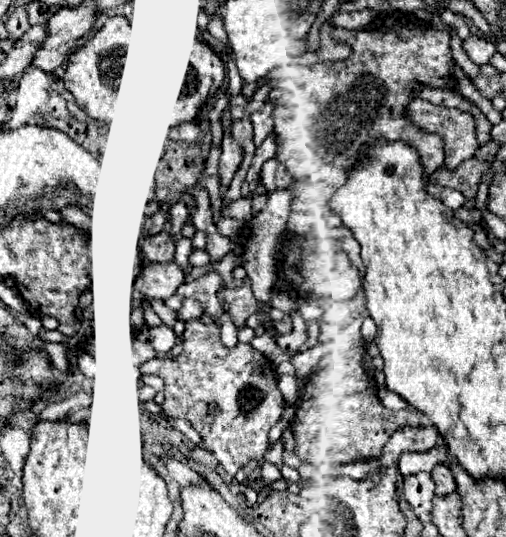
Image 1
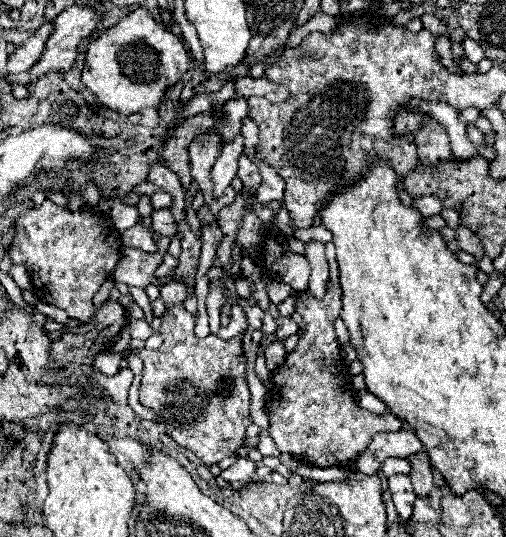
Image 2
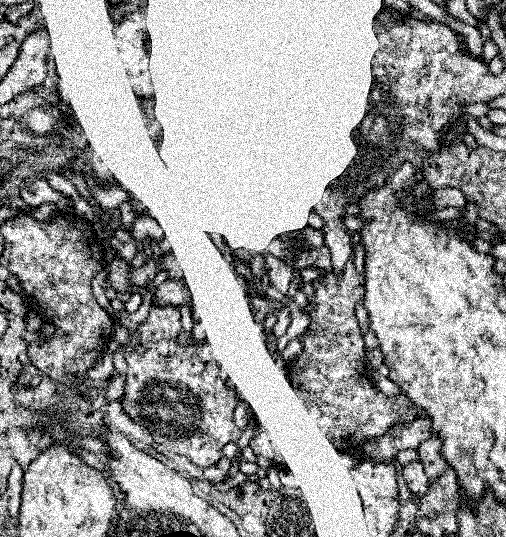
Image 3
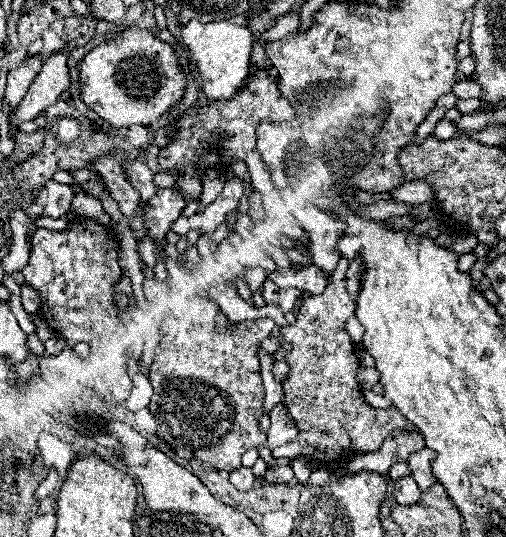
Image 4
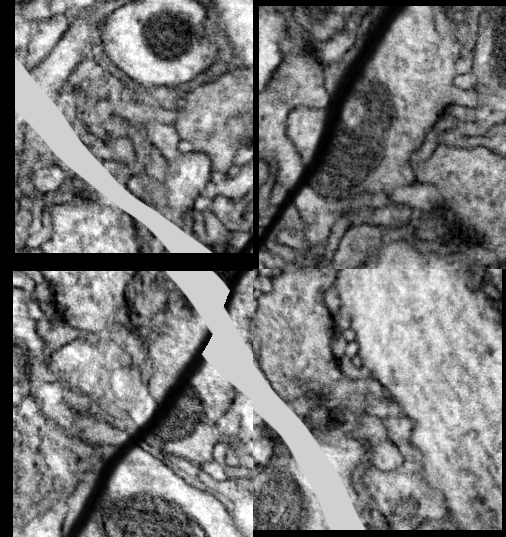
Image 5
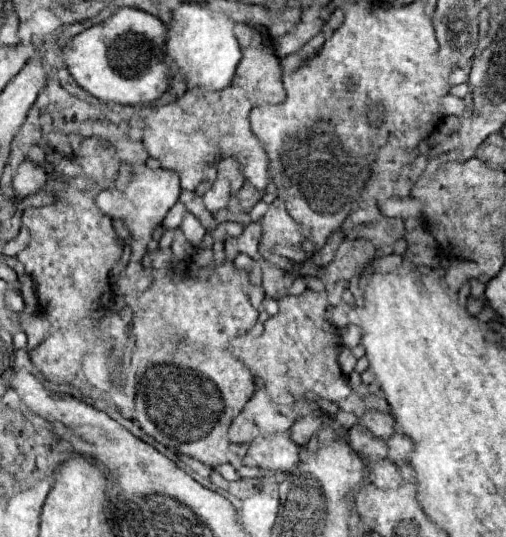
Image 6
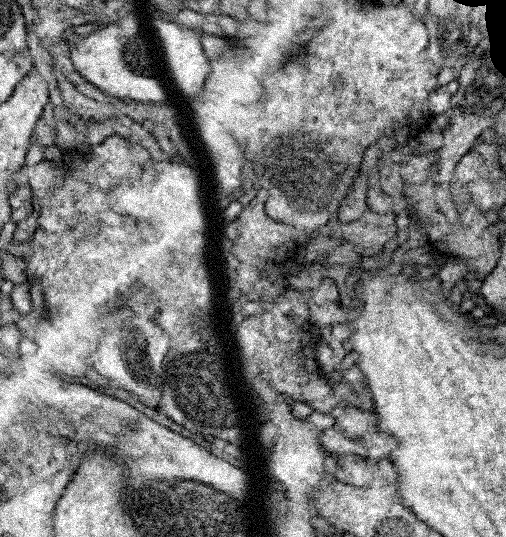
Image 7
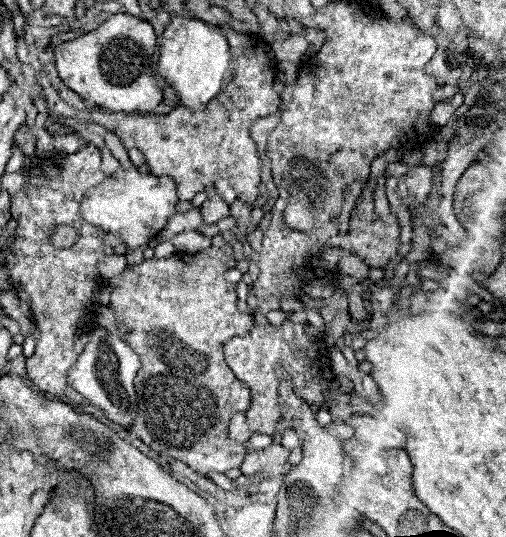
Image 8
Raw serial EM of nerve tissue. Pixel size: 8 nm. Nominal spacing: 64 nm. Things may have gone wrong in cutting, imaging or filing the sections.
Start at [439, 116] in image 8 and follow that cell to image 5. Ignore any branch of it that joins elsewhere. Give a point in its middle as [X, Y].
[464, 99]

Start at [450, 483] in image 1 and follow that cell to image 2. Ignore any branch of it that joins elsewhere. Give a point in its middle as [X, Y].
[422, 478]

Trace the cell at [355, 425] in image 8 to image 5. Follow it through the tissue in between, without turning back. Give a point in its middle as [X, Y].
[383, 408]

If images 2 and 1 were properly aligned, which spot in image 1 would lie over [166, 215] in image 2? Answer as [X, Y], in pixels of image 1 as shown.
[191, 226]

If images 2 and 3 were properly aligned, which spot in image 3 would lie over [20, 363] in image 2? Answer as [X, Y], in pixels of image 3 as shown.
[8, 369]

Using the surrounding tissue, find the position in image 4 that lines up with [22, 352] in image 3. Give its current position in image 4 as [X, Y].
[38, 367]

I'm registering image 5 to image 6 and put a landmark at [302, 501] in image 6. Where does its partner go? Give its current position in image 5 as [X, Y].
[276, 495]

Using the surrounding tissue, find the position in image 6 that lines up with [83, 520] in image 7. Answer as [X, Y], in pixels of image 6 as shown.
[64, 529]

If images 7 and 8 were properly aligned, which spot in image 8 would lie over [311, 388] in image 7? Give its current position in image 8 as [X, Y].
[331, 396]

